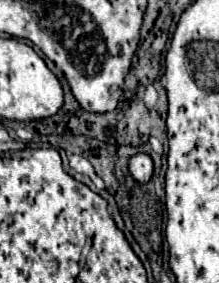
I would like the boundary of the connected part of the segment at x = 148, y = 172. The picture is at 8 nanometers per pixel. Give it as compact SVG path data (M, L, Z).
M144 153L134 155L130 159L130 163L128 163L128 169L130 169L132 179L138 181L138 183L148 183L152 179L152 171L154 171L152 159L148 155L144 155Z

